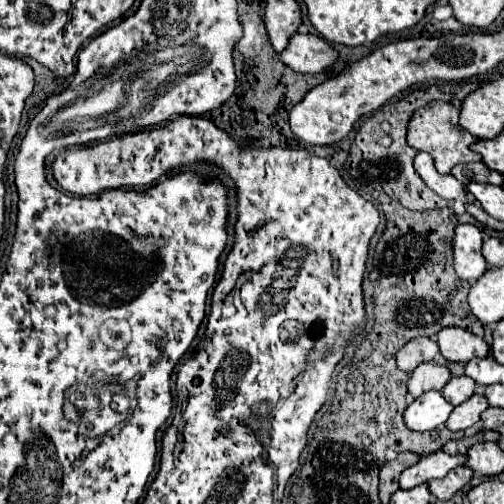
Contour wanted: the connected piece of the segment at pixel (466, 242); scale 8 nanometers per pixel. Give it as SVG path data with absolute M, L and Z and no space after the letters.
M456 225L454 229L454 271L460 279L474 283L488 269L488 263L482 259L482 233L476 225Z

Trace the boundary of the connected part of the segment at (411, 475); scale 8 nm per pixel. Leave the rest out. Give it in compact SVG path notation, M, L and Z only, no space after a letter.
M434 451L430 455L424 455L416 465L400 473L400 479L398 479L400 489L412 489L416 485L428 483L430 479L438 479L464 463L466 463L466 455L448 455L444 451Z

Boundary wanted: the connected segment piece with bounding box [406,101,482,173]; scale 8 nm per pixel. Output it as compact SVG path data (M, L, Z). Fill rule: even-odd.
M432 101L430 105L418 109L408 121L408 135L406 135L408 145L414 147L416 151L430 153L438 173L450 173L450 169L458 163L482 159L478 153L470 151L470 143L474 143L478 139L474 135L470 135L466 129L462 129L456 121L458 121L458 109L446 101Z

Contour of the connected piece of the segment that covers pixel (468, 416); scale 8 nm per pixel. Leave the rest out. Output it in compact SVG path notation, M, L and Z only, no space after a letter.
M472 395L470 399L466 399L464 403L456 405L454 411L450 413L450 419L446 421L446 427L450 431L462 431L462 429L468 429L472 427L478 419L480 419L480 413L488 409L488 403L486 403L486 397L484 395Z

